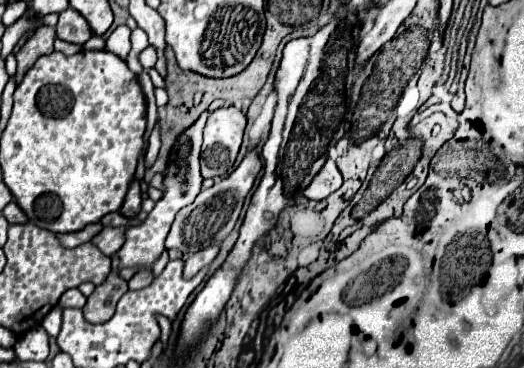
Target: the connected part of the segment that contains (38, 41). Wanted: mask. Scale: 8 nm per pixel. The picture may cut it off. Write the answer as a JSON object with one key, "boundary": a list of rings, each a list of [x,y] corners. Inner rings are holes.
{"boundary":[[[40,25],[36,27],[36,31],[32,33],[32,37],[26,39],[26,43],[20,47],[16,59],[18,59],[18,73],[16,73],[16,81],[20,83],[20,79],[24,77],[24,73],[36,63],[38,57],[48,55],[54,51],[54,39],[56,39],[56,31],[50,25]]]}

